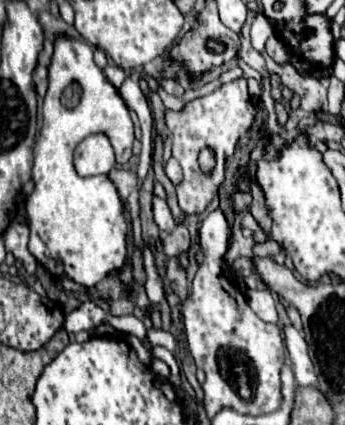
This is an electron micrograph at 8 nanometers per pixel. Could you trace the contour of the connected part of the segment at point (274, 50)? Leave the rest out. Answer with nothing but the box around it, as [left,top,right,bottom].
[265,36,289,62]

